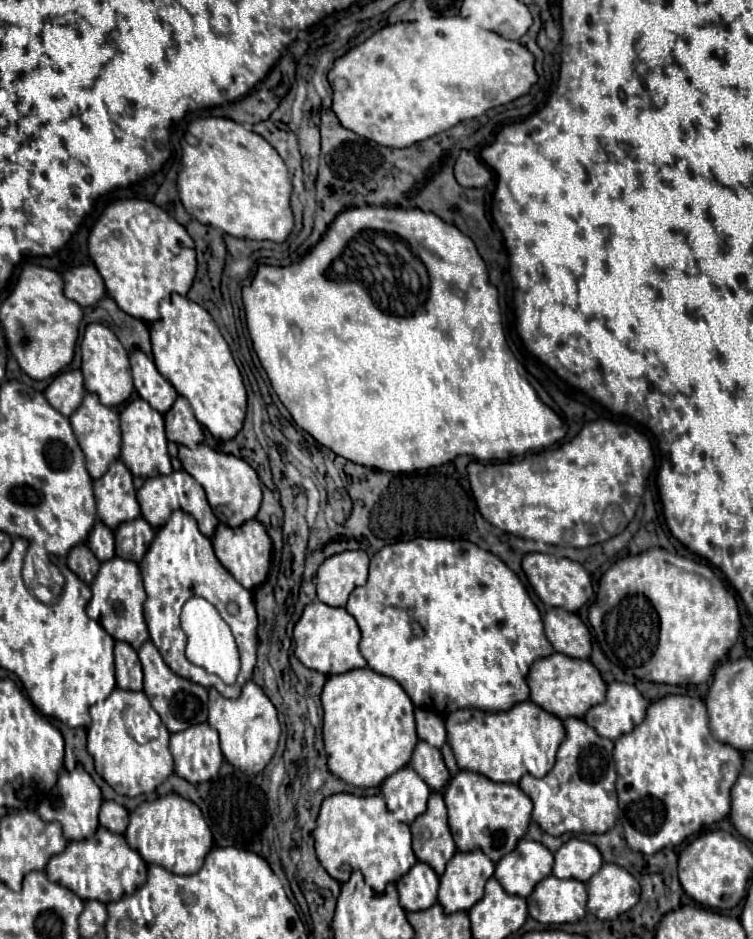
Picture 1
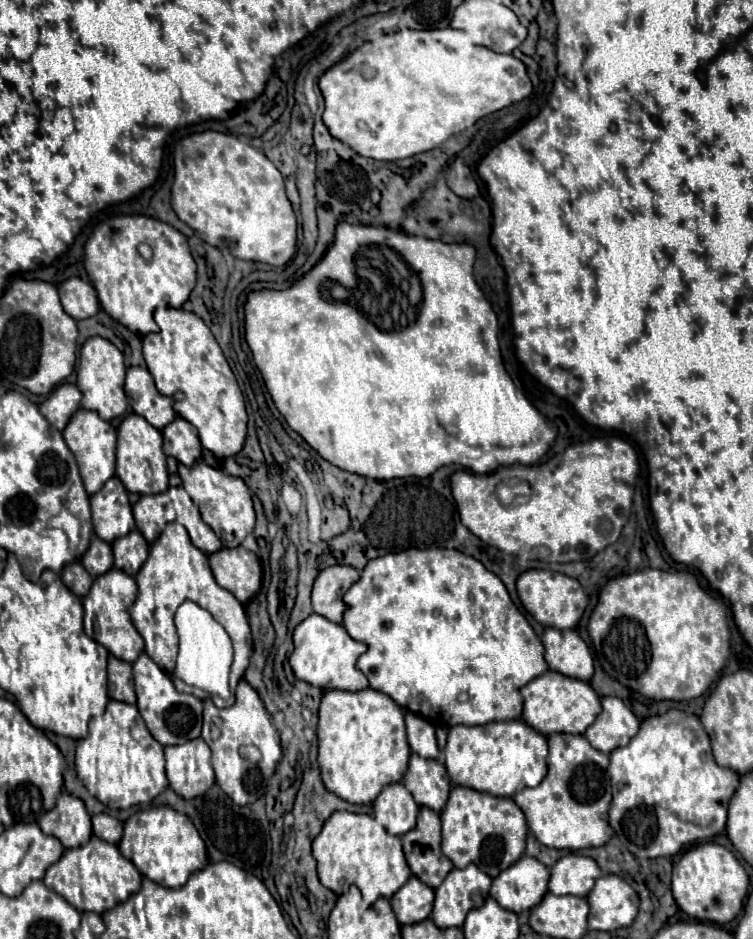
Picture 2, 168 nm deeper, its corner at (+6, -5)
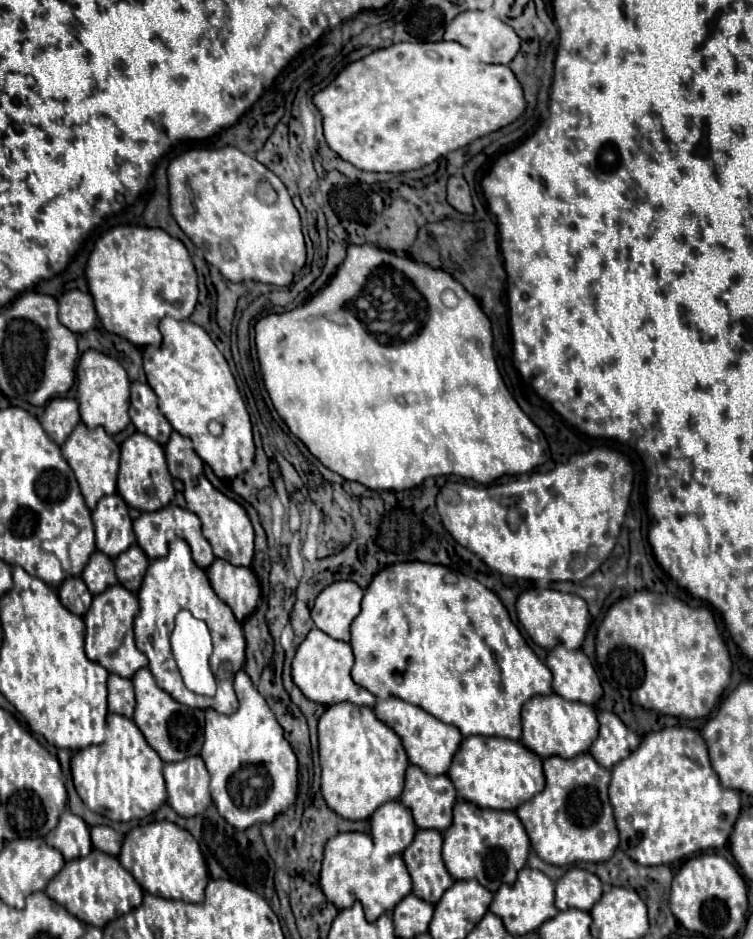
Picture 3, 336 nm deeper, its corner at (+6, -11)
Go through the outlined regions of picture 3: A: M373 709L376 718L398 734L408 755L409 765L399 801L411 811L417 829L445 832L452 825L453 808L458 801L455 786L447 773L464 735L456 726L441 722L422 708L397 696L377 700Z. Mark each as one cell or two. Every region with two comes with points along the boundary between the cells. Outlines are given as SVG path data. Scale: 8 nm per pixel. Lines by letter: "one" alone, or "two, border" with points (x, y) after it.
A: two, border (409, 765), (417, 765), (426, 774), (446, 774)

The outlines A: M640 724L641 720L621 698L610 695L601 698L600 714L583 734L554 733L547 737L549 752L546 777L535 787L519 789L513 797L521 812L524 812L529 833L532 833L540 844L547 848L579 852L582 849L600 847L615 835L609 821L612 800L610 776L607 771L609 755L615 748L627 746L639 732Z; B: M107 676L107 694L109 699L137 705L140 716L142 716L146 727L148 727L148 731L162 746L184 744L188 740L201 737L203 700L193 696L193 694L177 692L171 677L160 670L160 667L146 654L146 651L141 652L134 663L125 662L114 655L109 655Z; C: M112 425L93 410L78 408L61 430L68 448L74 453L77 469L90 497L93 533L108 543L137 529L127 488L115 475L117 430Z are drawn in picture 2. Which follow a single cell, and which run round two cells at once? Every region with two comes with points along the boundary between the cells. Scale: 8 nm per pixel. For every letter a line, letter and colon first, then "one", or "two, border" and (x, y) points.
A: two, border (583, 734), (591, 745), (609, 754)
B: two, border (131, 663), (133, 684), (137, 704)
C: two, border (115, 475), (112, 475), (96, 491), (89, 495)

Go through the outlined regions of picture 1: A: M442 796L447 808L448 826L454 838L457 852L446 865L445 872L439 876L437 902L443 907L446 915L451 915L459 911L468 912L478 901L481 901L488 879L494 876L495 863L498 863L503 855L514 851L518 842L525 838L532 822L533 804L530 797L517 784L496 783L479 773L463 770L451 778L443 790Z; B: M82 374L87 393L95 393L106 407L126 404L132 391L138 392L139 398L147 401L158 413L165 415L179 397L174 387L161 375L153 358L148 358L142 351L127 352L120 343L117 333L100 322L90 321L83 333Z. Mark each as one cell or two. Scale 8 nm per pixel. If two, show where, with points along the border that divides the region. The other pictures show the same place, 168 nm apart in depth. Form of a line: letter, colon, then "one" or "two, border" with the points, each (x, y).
A: two, border (457, 851), (467, 852), (479, 849), (494, 864)
B: two, border (129, 352), (128, 362), (132, 386), (135, 389)

